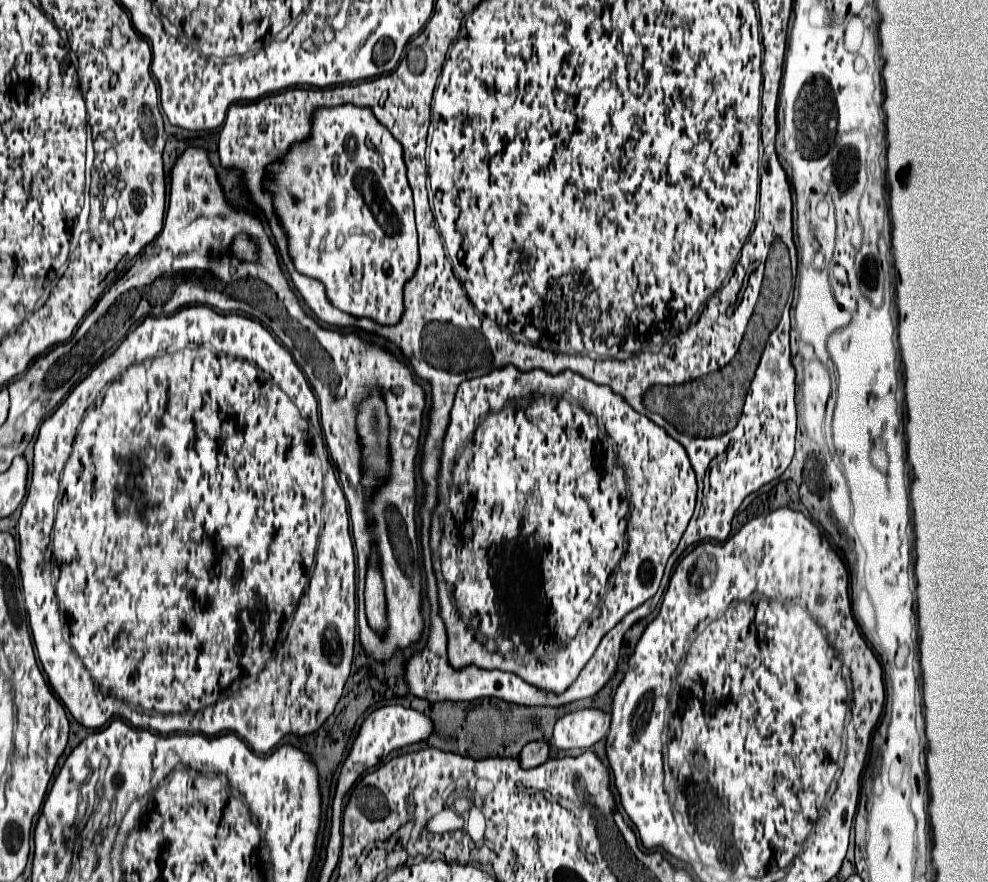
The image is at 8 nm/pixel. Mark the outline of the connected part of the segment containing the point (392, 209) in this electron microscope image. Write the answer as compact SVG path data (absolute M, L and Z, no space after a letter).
M354 105L322 109L322 113L314 117L310 141L292 145L282 163L270 165L264 187L274 193L274 205L288 233L290 255L296 269L322 281L334 307L354 317L370 317L388 325L402 317L402 285L418 267L412 189L406 181L402 145L374 121L370 109L358 109Z

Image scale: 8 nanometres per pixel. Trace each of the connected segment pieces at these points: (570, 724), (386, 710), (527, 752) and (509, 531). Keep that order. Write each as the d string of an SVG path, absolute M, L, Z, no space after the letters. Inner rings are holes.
M584 709L564 715L554 727L554 747L558 749L590 749L594 743L606 737L610 717L600 709Z
M386 705L386 707L380 707L380 709L372 711L366 717L366 721L362 723L360 733L358 733L358 737L356 737L352 749L350 749L348 759L342 763L338 789L336 789L336 795L340 797L340 801L344 799L344 795L350 791L350 787L356 783L356 779L364 771L376 767L394 749L402 749L406 745L426 741L432 733L434 733L434 721L428 715L424 715L424 713L416 711L416 709L408 709L408 707L402 707L402 705Z
M532 741L520 753L520 763L524 769L538 767L550 759L550 743L548 741Z
M506 365L506 369L494 369L494 373L488 373L488 375L484 375L484 377L478 377L478 379L470 379L470 381L464 381L464 383L462 383L462 385L460 385L460 387L458 387L458 393L456 393L456 401L454 401L454 409L452 409L452 421L450 421L450 429L448 429L448 433L446 433L446 441L444 441L444 455L442 455L442 469L440 469L440 481L438 481L438 484L439 484L439 488L438 488L438 492L439 492L439 497L438 497L438 498L439 498L439 500L440 500L440 502L439 502L439 503L438 503L438 505L437 505L437 506L436 506L436 508L435 508L435 509L434 509L434 513L433 513L433 516L432 516L432 521L431 521L431 528L430 528L430 546L431 546L431 548L432 548L432 549L433 549L433 557L432 557L432 559L433 559L433 560L432 560L432 562L433 562L433 568L434 568L434 571L435 571L435 575L436 575L436 578L437 578L437 586L438 586L438 599L439 599L439 604L440 604L440 607L442 607L442 609L440 609L440 613L442 613L442 617L444 617L444 622L445 622L445 624L446 624L446 629L447 629L447 635L448 635L448 643L447 643L447 655L448 655L448 657L450 657L450 663L452 663L452 665L470 665L470 663L474 663L474 665L478 665L478 667L484 667L484 669L502 669L502 671L512 671L512 673L518 673L518 675L520 675L520 677L522 677L522 679L526 679L526 681L530 681L530 685L538 685L538 687L540 687L540 689L546 689L546 691L552 691L552 693L562 693L562 689L568 689L568 687L570 687L570 681L574 681L574 677L578 677L578 673L580 673L580 671L582 671L582 665L586 665L586 661L588 661L588 659L590 659L590 657L592 657L592 655L594 655L594 649L596 649L596 647L598 647L598 643L600 643L600 639L602 639L602 637L604 637L604 635L606 635L606 633L608 633L608 631L610 631L610 629L612 629L612 627L614 627L614 625L616 625L616 623L618 623L618 621L620 621L620 619L622 619L622 617L624 617L624 615L626 615L626 613L630 613L630 611L632 611L632 609L636 609L636 607L638 607L638 605L642 605L642 603L644 603L644 601L648 601L648 599L650 599L650 597L652 597L652 595L654 595L654 593L656 593L656 591L658 591L658 585L660 585L660 579L662 579L662 573L664 573L664 567L666 567L666 561L668 561L668 557L670 557L670 555L672 555L672 551L674 551L674 549L676 549L676 547L678 547L678 541L680 541L680 537L682 537L682 535L684 535L684 531L686 531L686 527L688 527L688 521L690 521L690 517L692 517L692 513L694 513L694 503L696 503L696 475L694 475L694 469L692 469L692 465L690 465L690 461L688 461L688 455L686 455L686 451L684 451L684 449L682 449L682 445L678 445L678 441L674 441L674 439L672 439L672 437L670 437L670 435L668 435L668 433L666 433L666 431L664 431L664 429L662 429L662 427L658 427L658 425L656 425L656 423L652 423L652 421L650 421L650 419L648 419L648 417L646 417L646 415L640 415L640 413L636 413L636 411L634 411L634 409L630 409L630 407L628 407L628 405L626 405L626 403L624 403L624 401L622 401L622 397L618 397L618 395L614 395L614 393L612 393L612 391L610 391L610 389L606 389L606 385L602 385L602 387L600 387L600 385L598 385L598 383L594 383L594 381L588 381L588 379L584 379L584 377L582 377L582 375L578 375L578 373L574 373L574 371L564 371L564 373L558 373L558 375L550 375L550 373L542 373L542 369L536 369L536 371L526 371L526 373L522 373L522 371L518 371L518 369L514 369L514 365ZM610 441L618 441L618 453L616 453L616 449L614 449L614 447L612 447L612 445L610 445ZM456 459L458 459L458 463L460 463L460 479L462 479L462 481L454 481L454 485L452 485L452 493L450 493L450 485L451 485L451 483L452 483L452 467L454 467L454 465L456 465ZM447 504L448 504L448 515L446 515L446 525L444 525L444 535L442 535L442 530L443 530L443 528L442 528L442 517L443 517L443 518L444 518L444 515L445 515L445 513L446 513L446 511L447 511ZM441 535L442 535L442 545L440 545L440 553L442 553L442 573L444 573L444 578L443 578L443 576L442 576L442 573L441 573L441 569L440 569L440 555L439 555L439 543L440 543L440 539L441 539ZM446 583L452 583L452 585L454 585L454 601L452 601L452 593L450 593L450 591L448 591L448 587L446 587ZM464 619L466 619L466 621L468 621L468 623L470 623L470 625L472 625L472 627L474 627L474 629L476 629L476 631L478 631L478 633L480 633L480 635L482 635L482 637L484 637L484 639L482 639L482 637L476 637L476 633L474 633L474 629L470 629L470 625L466 625L466 621L464 621Z

